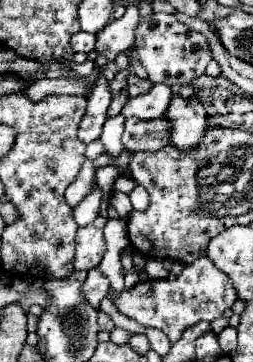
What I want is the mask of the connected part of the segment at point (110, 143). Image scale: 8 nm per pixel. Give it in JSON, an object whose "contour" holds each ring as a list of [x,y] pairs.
{"contour":[[[118,115],[118,117],[108,117],[104,127],[102,127],[102,135],[100,135],[100,141],[106,149],[106,155],[110,159],[110,165],[116,165],[118,161],[118,155],[122,155],[124,147],[122,147],[122,131],[124,131],[124,119]]]}

